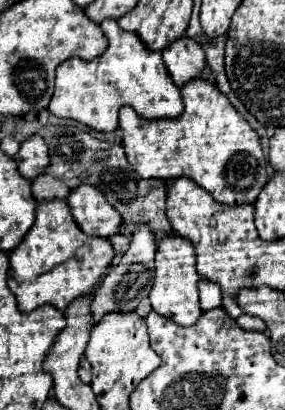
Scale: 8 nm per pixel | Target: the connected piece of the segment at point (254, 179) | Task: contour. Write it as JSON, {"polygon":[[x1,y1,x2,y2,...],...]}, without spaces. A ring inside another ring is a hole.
{"polygon":[[203,78,185,84,181,96,185,110,181,116,171,120,145,120,129,106,121,108,119,124,129,164,141,178,191,178,217,202,227,206,255,204,259,192,269,182,267,162,257,132,229,104,225,94]]}

